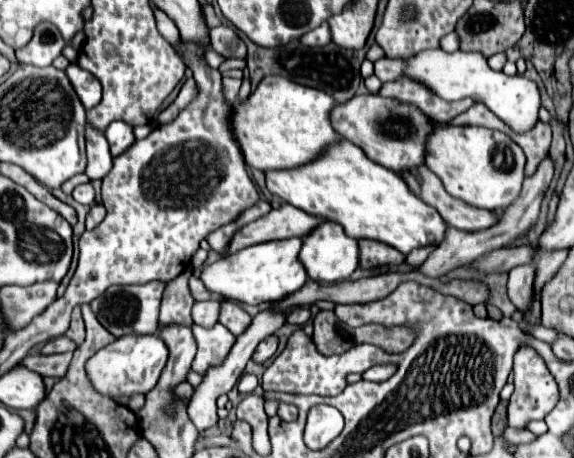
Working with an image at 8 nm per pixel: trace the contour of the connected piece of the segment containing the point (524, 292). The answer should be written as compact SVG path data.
M516 266L510 270L508 296L518 310L526 310L530 306L534 290L534 272L534 266Z

